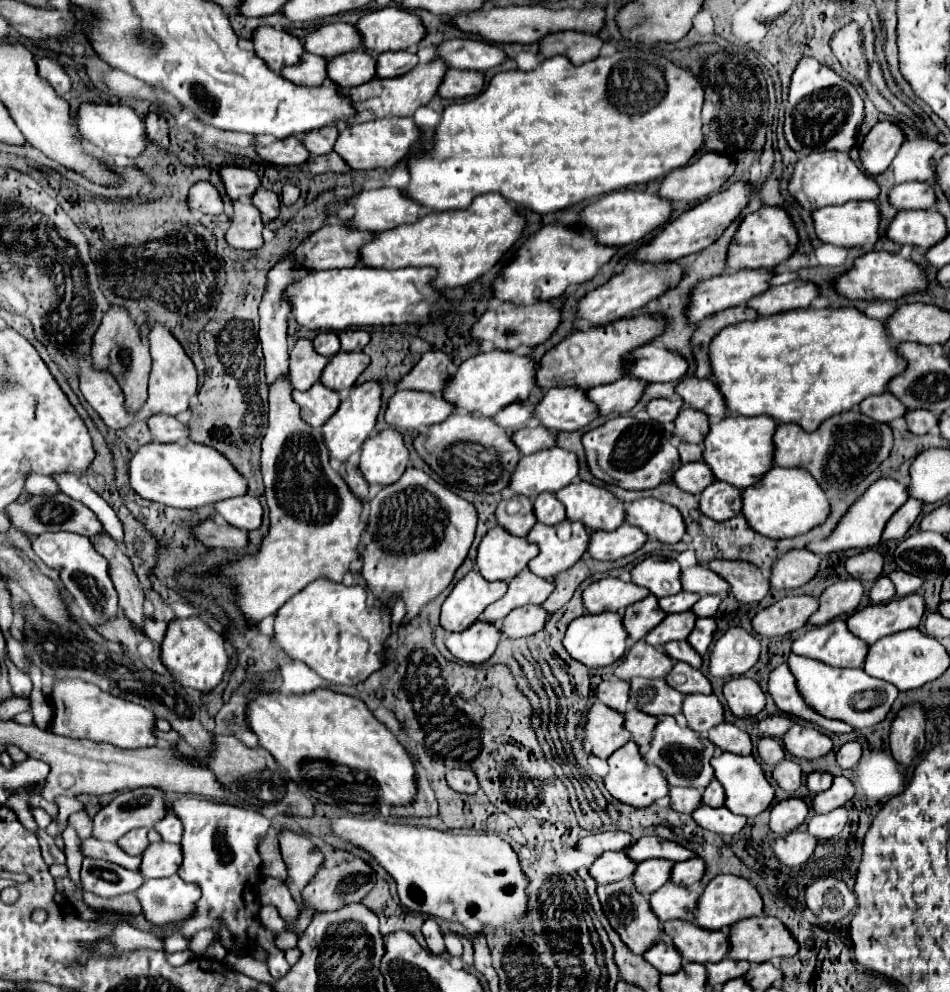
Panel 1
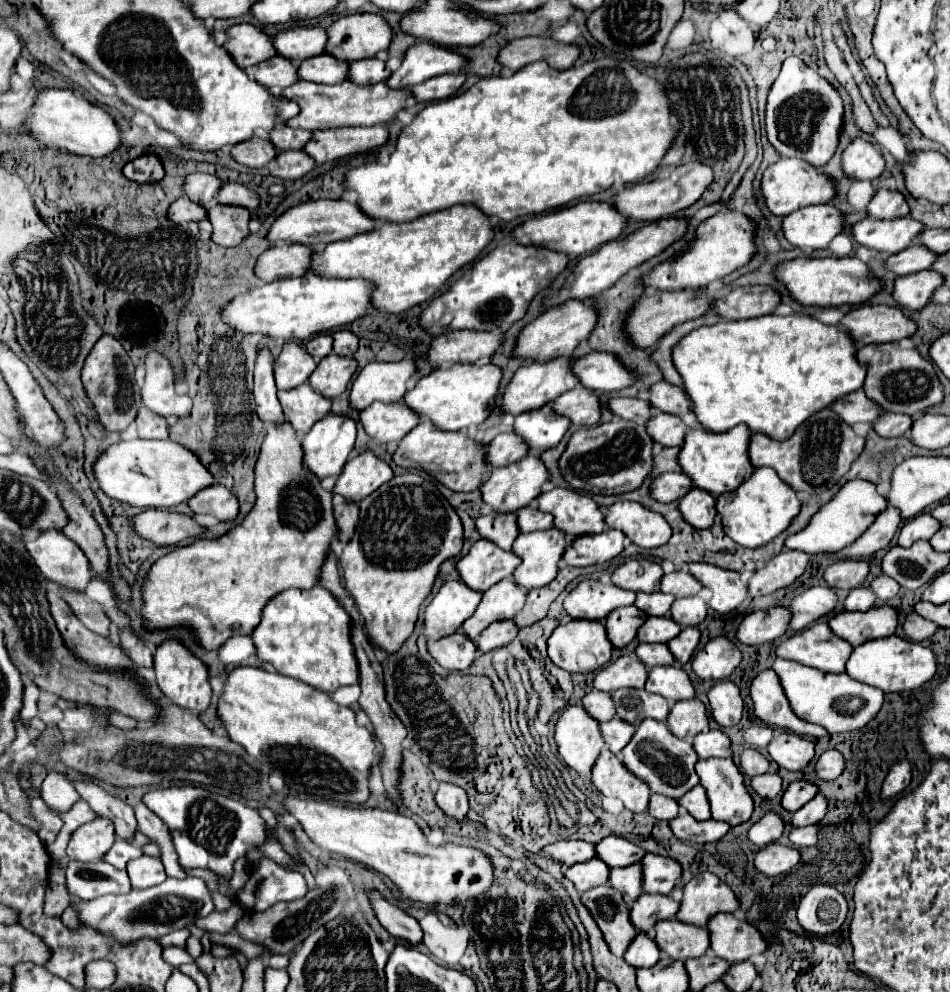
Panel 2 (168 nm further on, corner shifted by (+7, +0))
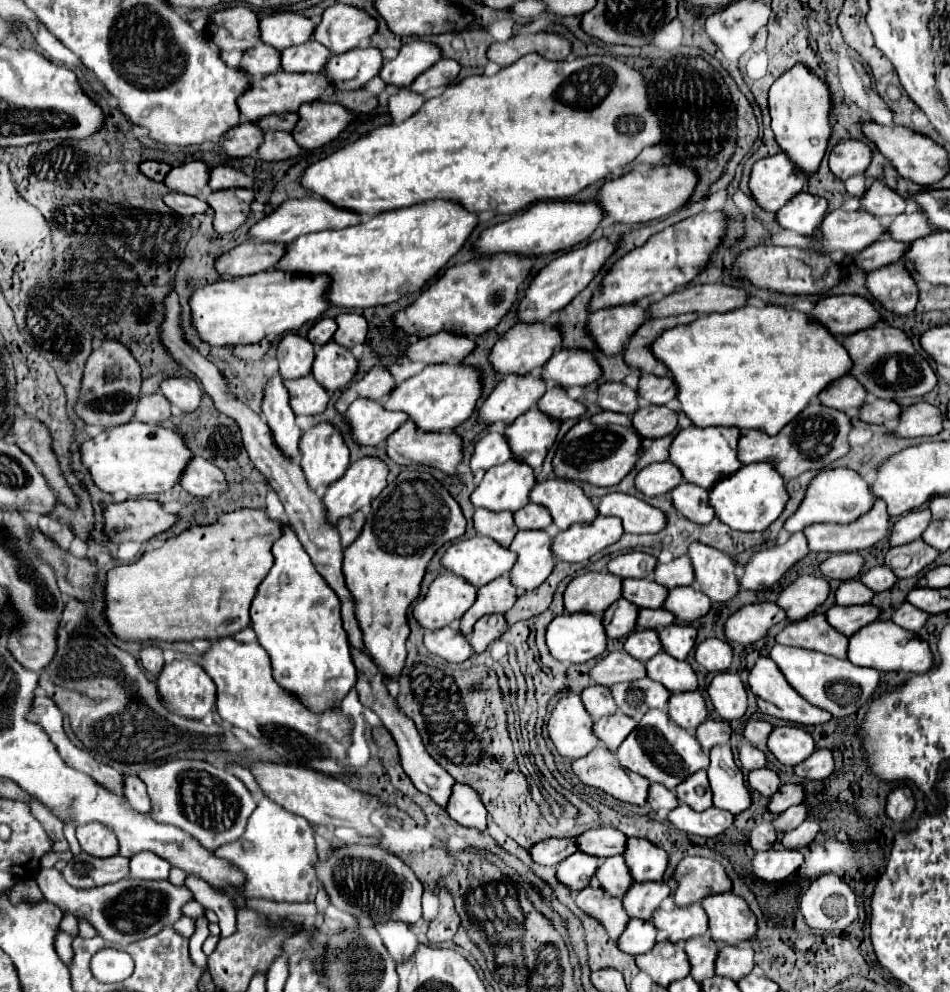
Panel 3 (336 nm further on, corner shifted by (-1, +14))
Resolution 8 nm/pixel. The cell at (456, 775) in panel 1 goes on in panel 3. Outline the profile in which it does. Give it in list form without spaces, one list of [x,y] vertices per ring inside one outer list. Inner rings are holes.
[[[457,784],[457,790],[453,790],[447,812],[457,824],[465,828],[475,828],[479,832],[487,830],[487,810],[479,800],[479,794],[473,794],[473,790],[469,790],[465,784]]]

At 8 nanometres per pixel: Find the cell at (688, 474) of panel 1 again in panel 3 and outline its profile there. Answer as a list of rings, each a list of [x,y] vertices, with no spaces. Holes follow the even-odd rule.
[[[657,462],[643,468],[635,476],[635,488],[639,488],[645,496],[659,496],[673,490],[679,482],[683,482],[681,472],[669,462]]]

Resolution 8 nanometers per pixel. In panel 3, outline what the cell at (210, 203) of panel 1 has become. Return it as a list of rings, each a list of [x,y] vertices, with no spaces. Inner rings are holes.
[[[173,192],[165,194],[165,196],[163,196],[163,202],[165,202],[171,210],[175,210],[177,214],[181,214],[181,216],[195,216],[195,214],[203,214],[203,212],[209,208],[205,200],[189,198],[187,194],[181,196],[181,194],[173,194]]]

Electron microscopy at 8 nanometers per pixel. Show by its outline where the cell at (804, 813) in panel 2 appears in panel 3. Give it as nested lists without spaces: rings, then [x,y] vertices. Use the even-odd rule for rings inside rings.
[[[797,804],[797,806],[787,808],[785,812],[781,812],[781,814],[773,820],[773,828],[775,828],[777,832],[789,832],[789,830],[797,828],[805,818],[807,818],[807,806],[805,806],[805,804]]]

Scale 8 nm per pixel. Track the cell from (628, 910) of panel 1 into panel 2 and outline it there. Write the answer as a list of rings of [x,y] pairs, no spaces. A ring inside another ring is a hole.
[[[607,884],[583,892],[581,902],[593,914],[611,952],[615,956],[623,956],[633,936],[637,936],[637,928],[631,922],[629,906],[625,904],[623,894]]]

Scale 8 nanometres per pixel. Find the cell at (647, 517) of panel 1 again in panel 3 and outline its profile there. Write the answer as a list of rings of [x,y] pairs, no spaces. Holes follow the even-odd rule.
[[[621,492],[603,496],[597,510],[601,516],[621,518],[623,530],[629,534],[655,534],[661,526],[665,526],[665,514],[661,514],[661,510]]]

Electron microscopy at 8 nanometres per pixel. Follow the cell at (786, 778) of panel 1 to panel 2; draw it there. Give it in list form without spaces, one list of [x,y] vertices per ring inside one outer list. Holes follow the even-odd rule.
[[[765,772],[751,780],[751,786],[755,788],[755,792],[761,794],[763,798],[775,798],[781,792],[781,784],[783,784],[783,778],[771,772]]]

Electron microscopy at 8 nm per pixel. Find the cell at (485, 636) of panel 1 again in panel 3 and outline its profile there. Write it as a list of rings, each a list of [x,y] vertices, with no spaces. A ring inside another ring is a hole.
[[[451,626],[441,628],[441,630],[433,630],[433,632],[427,630],[423,642],[431,654],[441,656],[443,660],[455,662],[455,664],[465,662],[473,654],[469,640],[457,628],[451,628]]]

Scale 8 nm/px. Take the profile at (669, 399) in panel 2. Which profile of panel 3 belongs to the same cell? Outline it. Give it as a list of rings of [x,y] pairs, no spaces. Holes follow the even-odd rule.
[[[641,374],[637,394],[639,394],[639,398],[647,400],[649,404],[665,406],[669,400],[673,400],[675,390],[673,390],[673,382],[669,382],[669,378],[657,378],[651,374]]]

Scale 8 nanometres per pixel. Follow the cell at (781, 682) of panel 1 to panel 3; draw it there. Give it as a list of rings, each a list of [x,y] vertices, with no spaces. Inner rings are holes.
[[[763,656],[763,658],[759,658],[755,662],[755,666],[749,672],[749,680],[747,682],[749,682],[749,688],[755,694],[757,706],[761,708],[763,714],[769,714],[769,716],[775,716],[775,718],[781,718],[781,720],[787,720],[787,722],[795,722],[795,724],[801,724],[801,726],[825,724],[831,718],[829,712],[825,712],[823,708],[817,708],[817,706],[809,704],[789,684],[785,684],[785,678],[779,674],[775,662],[771,658],[767,658],[767,656]]]

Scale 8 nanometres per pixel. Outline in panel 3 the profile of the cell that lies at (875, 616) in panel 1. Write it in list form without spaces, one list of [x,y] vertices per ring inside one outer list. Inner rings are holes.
[[[871,604],[863,606],[831,606],[825,612],[827,622],[841,634],[853,636],[859,628],[867,626],[869,622],[879,618],[879,610]]]

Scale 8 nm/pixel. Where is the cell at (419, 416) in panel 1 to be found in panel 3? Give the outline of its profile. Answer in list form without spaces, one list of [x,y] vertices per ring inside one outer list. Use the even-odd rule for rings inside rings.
[[[365,400],[353,402],[343,418],[351,428],[353,442],[359,446],[377,446],[407,420],[403,414],[385,410],[379,402]]]

